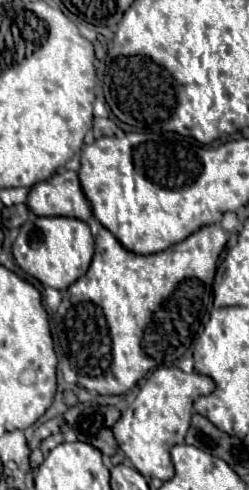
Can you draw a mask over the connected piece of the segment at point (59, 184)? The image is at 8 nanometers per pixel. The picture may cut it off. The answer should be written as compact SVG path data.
M76 171L56 173L48 181L34 185L28 197L28 207L36 215L44 217L64 215L80 221L88 221L92 217L92 207L80 187Z

